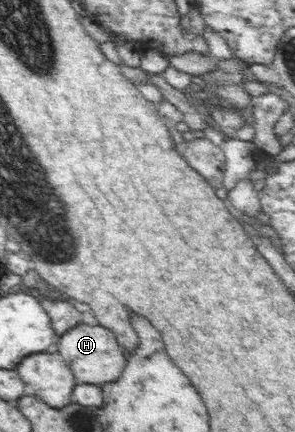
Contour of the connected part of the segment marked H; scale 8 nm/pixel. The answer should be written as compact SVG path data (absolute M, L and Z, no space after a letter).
M81 323L68 329L60 337L54 350L63 356L77 383L81 384L101 386L102 384L117 381L123 374L127 363L125 355L123 355L123 347L119 345L116 335L101 324L88 325Z

